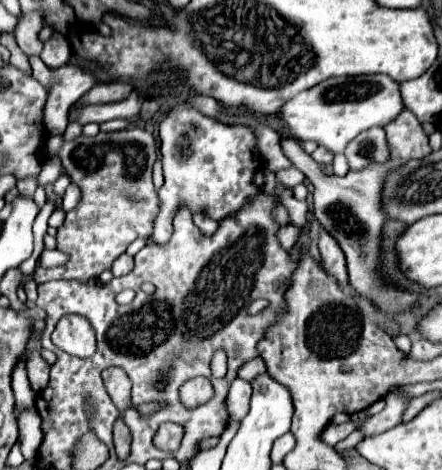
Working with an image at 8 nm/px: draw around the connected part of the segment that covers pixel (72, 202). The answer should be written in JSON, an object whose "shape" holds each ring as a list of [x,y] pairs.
{"shape":[[[70,185],[70,187],[66,189],[64,197],[62,197],[62,209],[64,209],[64,211],[70,211],[72,207],[76,207],[78,199],[80,199],[80,189],[78,189],[76,185]]]}

